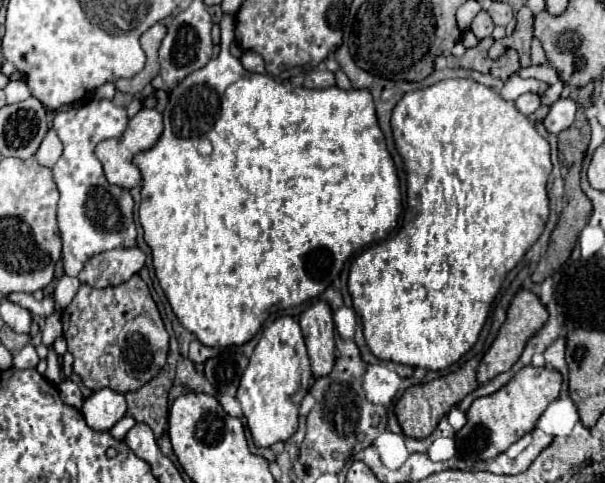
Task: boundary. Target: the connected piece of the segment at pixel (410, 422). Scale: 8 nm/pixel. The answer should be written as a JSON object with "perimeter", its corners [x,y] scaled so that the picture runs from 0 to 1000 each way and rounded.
{"perimeter":[[[770,747],[764,760],[757,760],[754,768],[734,776],[734,781],[724,781],[711,793],[691,793],[691,797],[681,797],[668,810],[668,818],[658,826],[658,834],[651,839],[651,855],[658,863],[658,876],[668,892],[671,905],[684,905],[684,909],[698,909],[698,905],[707,905],[724,872],[750,843],[757,839],[777,810],[783,810],[790,801],[790,789],[787,789],[787,760],[790,760],[790,747]]]}

